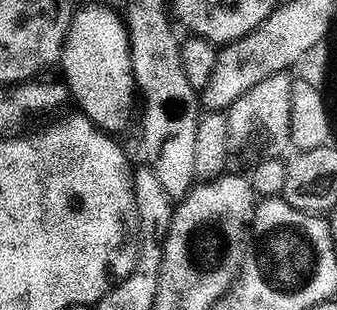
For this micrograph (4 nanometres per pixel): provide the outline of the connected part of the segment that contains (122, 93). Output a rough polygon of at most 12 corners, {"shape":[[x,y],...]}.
{"shape":[[82,29],[60,69],[81,112],[119,135],[136,82],[121,32]]}

